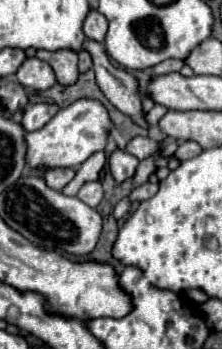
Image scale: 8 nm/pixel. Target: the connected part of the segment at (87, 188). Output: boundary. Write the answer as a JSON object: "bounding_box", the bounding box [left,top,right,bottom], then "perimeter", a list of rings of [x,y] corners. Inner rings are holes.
{"bounding_box":[77,181,103,207],"perimeter":[[[93,181],[93,183],[85,183],[81,187],[81,191],[77,193],[77,197],[87,203],[89,207],[97,207],[99,201],[103,199],[103,189],[101,189],[101,183],[99,181]]]}

